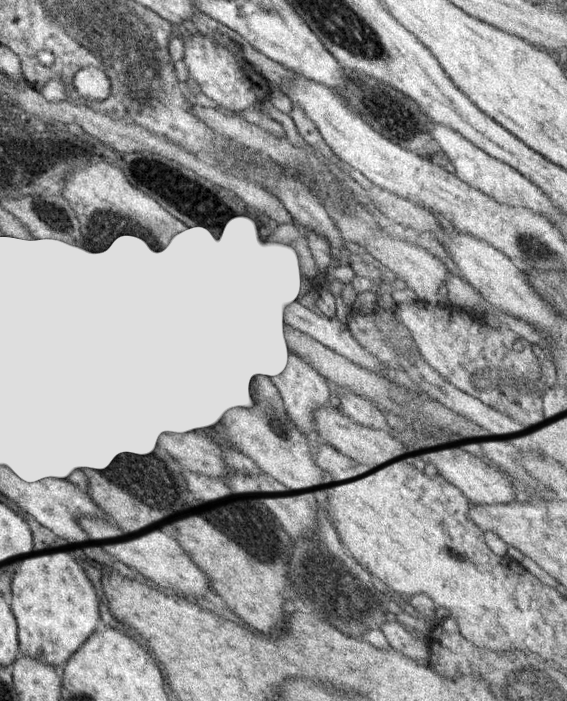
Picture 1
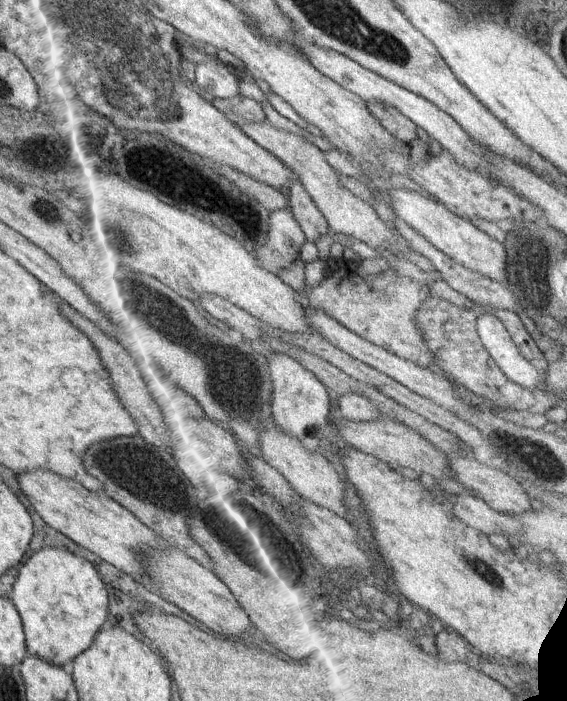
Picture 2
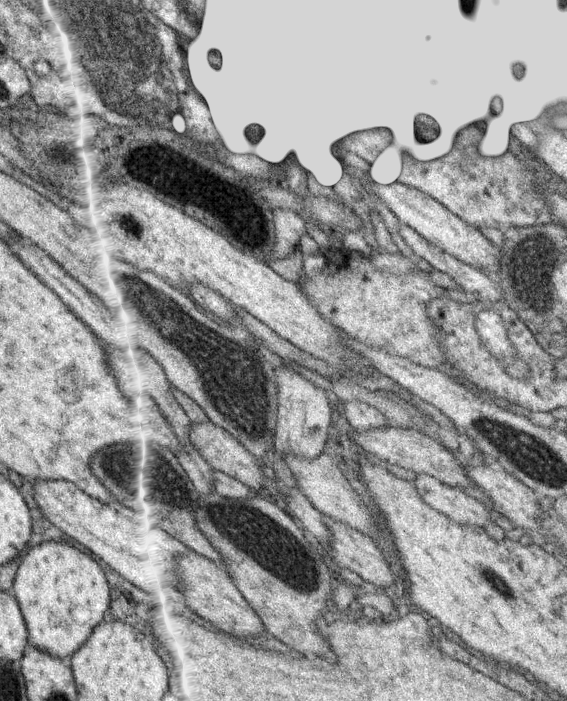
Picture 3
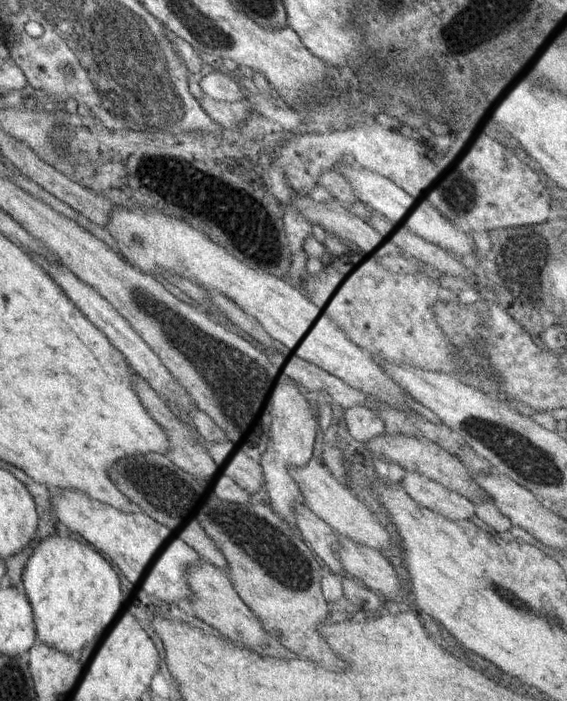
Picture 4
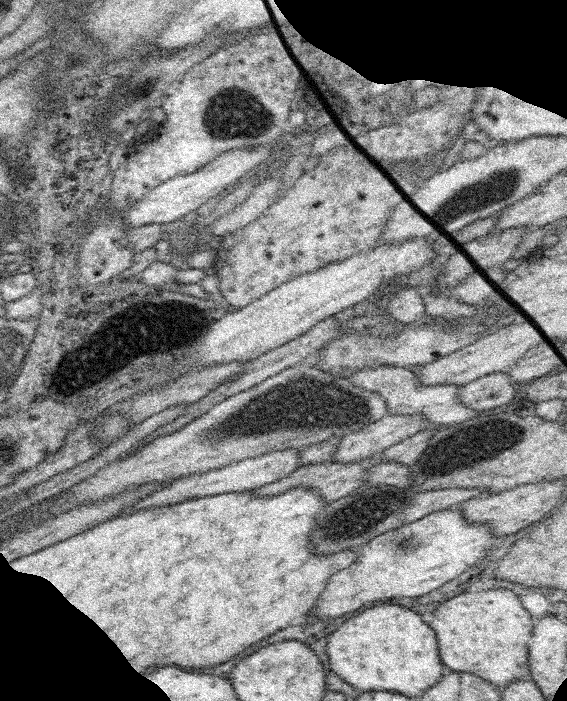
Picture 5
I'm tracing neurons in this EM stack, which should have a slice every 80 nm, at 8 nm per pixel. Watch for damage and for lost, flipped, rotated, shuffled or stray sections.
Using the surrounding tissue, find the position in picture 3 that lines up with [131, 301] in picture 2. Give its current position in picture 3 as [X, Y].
[132, 300]

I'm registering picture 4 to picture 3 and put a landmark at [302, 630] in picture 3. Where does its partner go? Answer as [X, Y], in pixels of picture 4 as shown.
[293, 628]

